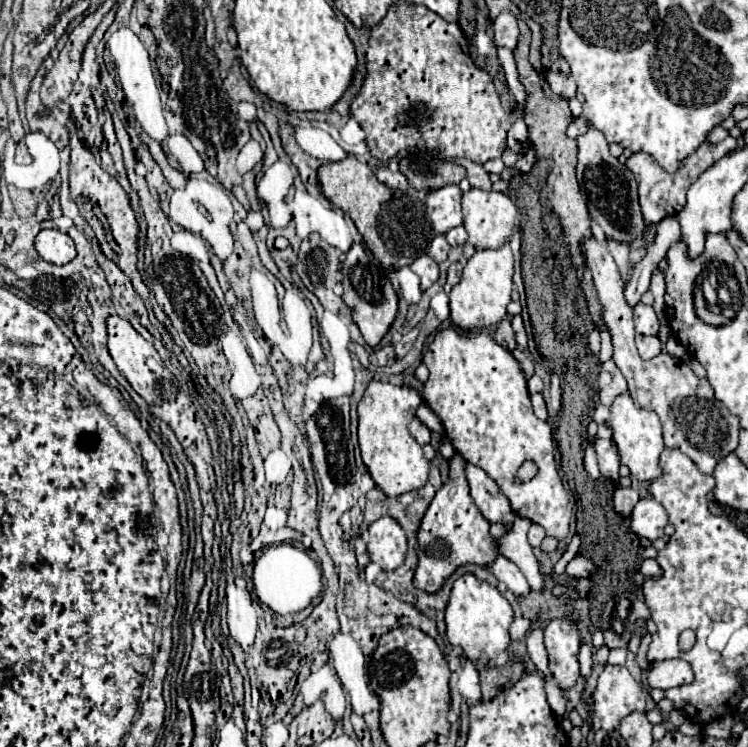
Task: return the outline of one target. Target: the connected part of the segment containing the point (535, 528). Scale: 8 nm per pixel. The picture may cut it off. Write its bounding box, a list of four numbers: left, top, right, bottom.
[528,523,546,547]

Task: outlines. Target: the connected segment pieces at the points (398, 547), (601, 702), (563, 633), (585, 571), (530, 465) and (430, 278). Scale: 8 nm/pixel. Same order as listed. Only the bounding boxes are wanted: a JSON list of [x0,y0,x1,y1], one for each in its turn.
[[368,515,406,571],[594,665,646,729],[544,619,580,689],[566,555,596,577],[516,461,538,481],[410,255,438,291]]

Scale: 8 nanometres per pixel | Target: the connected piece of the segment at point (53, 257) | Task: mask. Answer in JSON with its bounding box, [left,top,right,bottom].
[36,229,76,265]

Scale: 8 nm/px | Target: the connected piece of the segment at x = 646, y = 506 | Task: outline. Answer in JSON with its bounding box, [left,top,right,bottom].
[632,499,668,539]

